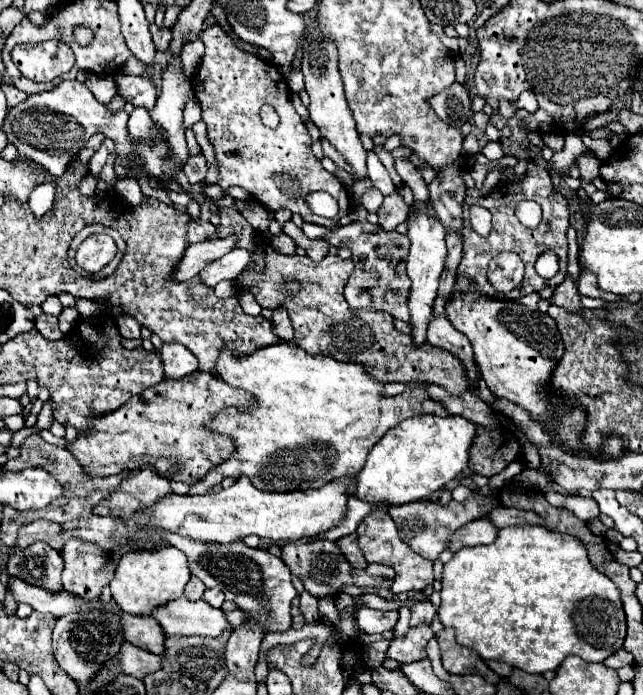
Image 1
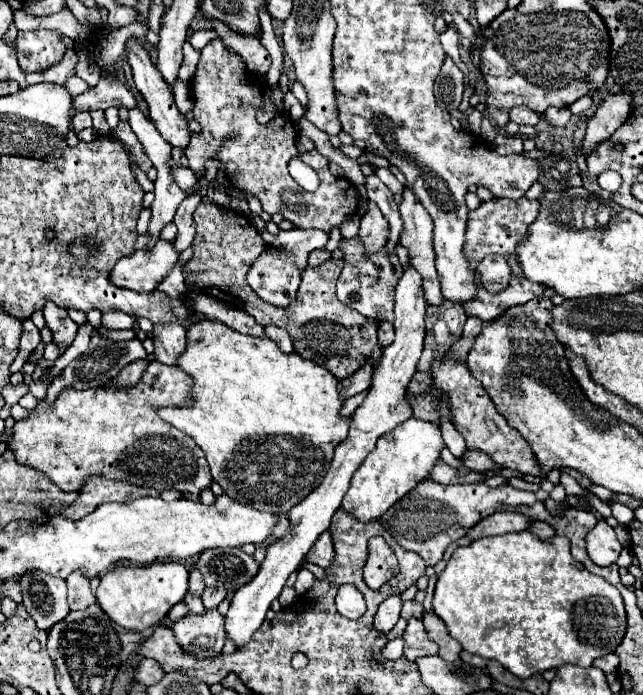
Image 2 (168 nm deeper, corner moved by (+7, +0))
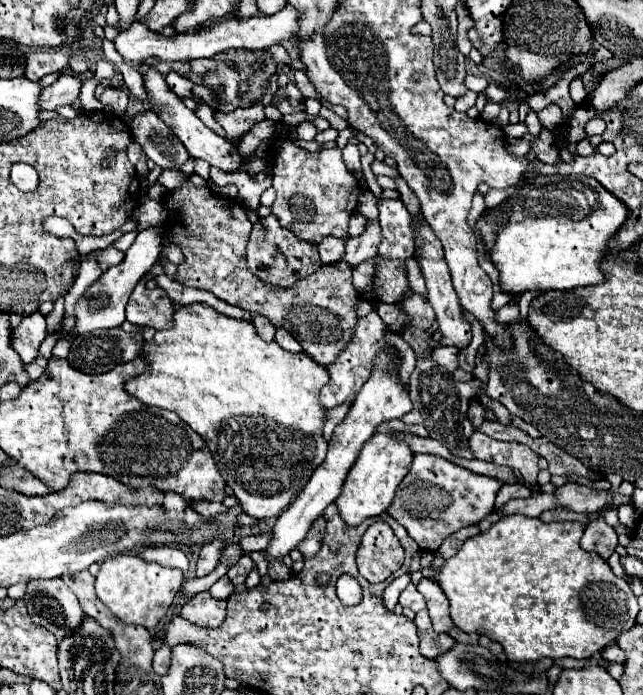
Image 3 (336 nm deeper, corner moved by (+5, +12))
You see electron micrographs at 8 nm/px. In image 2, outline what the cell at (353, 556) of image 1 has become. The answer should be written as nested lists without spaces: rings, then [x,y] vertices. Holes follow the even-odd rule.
[[[322,532],[320,538],[314,542],[314,546],[310,548],[310,552],[306,554],[306,560],[320,566],[320,568],[328,568],[328,564],[332,564],[332,536],[330,532]]]

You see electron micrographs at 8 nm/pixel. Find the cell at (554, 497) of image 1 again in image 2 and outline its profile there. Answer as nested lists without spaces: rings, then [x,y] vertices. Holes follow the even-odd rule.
[[[426,478],[418,482],[414,490],[410,490],[402,500],[398,500],[392,508],[388,508],[380,522],[382,526],[396,538],[396,542],[406,548],[416,552],[426,566],[434,566],[436,562],[442,560],[446,548],[450,542],[466,536],[466,532],[478,524],[482,518],[494,514],[500,504],[528,504],[532,506],[536,502],[536,496],[532,492],[522,492],[516,490],[508,484],[490,488],[488,484],[452,484],[444,486],[434,482],[432,478]]]

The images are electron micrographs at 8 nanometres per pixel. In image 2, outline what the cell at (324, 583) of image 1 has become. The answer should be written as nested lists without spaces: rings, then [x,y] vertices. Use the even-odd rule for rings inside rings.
[[[374,536],[370,540],[368,560],[364,564],[362,574],[370,590],[378,590],[382,584],[386,584],[398,574],[398,560],[382,536]]]

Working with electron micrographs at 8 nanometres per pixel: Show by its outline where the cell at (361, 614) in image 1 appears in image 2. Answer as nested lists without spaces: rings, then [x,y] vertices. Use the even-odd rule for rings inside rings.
[[[398,594],[388,596],[380,604],[380,608],[378,608],[376,616],[374,616],[374,628],[380,630],[380,632],[390,632],[396,626],[398,618],[400,618],[400,610],[402,610],[402,598]]]

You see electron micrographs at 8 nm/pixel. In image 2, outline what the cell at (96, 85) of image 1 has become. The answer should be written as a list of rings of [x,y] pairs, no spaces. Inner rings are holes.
[[[72,76],[72,78],[68,78],[64,86],[66,86],[66,90],[68,90],[72,96],[78,96],[78,94],[82,94],[82,92],[86,92],[86,90],[88,90],[86,82],[84,82],[84,80],[80,80],[78,76]]]

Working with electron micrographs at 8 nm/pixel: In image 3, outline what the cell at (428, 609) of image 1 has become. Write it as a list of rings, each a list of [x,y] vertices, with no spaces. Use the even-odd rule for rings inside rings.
[[[408,584],[406,590],[400,594],[400,604],[406,606],[406,608],[410,608],[410,610],[414,610],[414,612],[420,612],[420,610],[426,608],[424,598],[420,596],[420,592],[416,590],[414,584]]]

